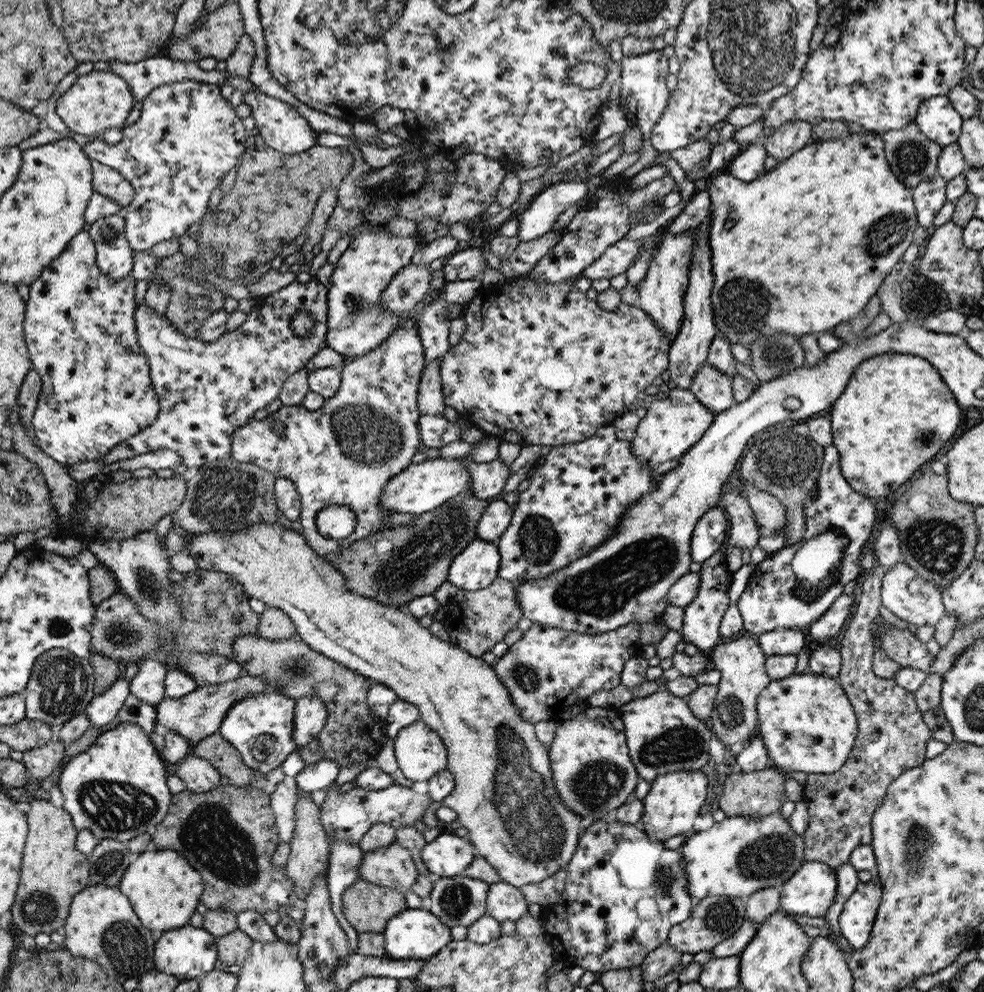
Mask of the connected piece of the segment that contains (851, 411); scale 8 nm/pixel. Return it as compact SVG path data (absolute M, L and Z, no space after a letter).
M897 352L873 356L854 370L828 414L833 446L840 455L842 476L856 492L869 498L884 498L910 476L916 476L914 472L942 450L942 446L958 430L961 416L961 406L930 362L921 356Z

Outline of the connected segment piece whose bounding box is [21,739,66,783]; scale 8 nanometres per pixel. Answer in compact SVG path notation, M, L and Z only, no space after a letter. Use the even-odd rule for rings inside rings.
M62 740L48 741L44 746L23 752L24 766L28 774L46 783L46 778L60 768L60 762L64 758L65 745Z

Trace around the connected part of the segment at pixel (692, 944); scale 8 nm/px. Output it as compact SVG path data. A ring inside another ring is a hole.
M708 896L695 901L693 911L686 921L674 926L669 932L667 943L680 952L695 955L702 950L711 951L716 945L733 936L748 920L745 898L732 896Z

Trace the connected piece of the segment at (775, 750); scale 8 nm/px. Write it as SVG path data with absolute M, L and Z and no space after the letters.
M810 672L792 673L786 678L771 680L757 698L757 713L762 717L763 731L759 735L770 760L775 762L773 766L782 768L788 774L832 774L840 770L850 756L858 734L856 713L839 680Z

